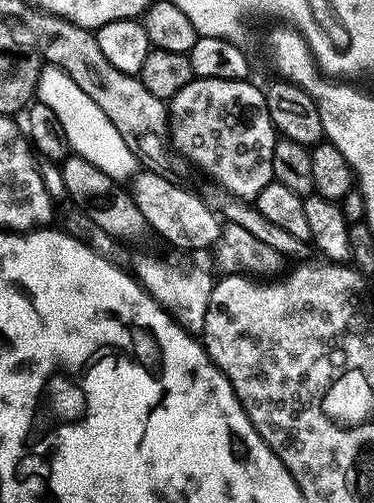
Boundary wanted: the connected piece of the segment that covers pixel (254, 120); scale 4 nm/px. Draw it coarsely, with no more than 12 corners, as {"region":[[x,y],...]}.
{"region":[[193,77],[167,103],[175,153],[255,200],[278,137],[252,80]]}

